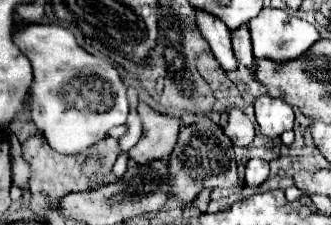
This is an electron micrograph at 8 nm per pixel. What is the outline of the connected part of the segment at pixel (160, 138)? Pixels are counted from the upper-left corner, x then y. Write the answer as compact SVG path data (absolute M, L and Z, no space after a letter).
M142 101L138 103L138 113L142 117L144 133L142 133L140 141L128 151L130 159L134 159L138 163L150 163L154 159L168 157L178 139L180 119L162 115Z

